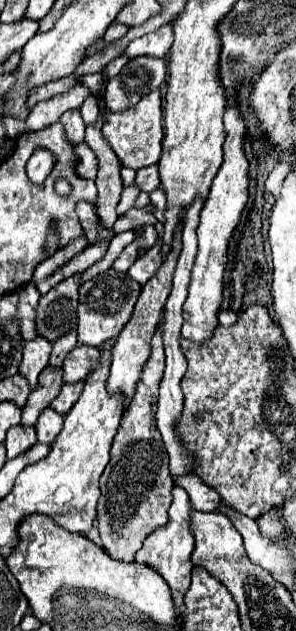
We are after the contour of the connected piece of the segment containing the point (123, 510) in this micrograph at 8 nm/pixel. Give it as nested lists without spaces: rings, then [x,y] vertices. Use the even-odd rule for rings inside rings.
[[[160,328],[154,334],[152,340],[152,354],[150,360],[146,362],[146,368],[140,376],[134,400],[130,402],[128,410],[122,416],[118,434],[114,438],[112,444],[112,458],[100,478],[100,490],[102,496],[98,500],[98,530],[100,530],[100,538],[102,538],[102,546],[106,548],[106,552],[110,552],[114,558],[122,558],[126,562],[134,560],[134,554],[138,552],[138,548],[142,546],[144,536],[148,536],[154,528],[166,524],[168,520],[168,508],[172,502],[172,476],[168,470],[168,452],[164,450],[164,442],[160,438],[160,432],[156,428],[156,416],[158,402],[158,390],[160,380],[162,380],[162,368],[164,368],[164,352],[162,352],[162,336],[160,336]]]

